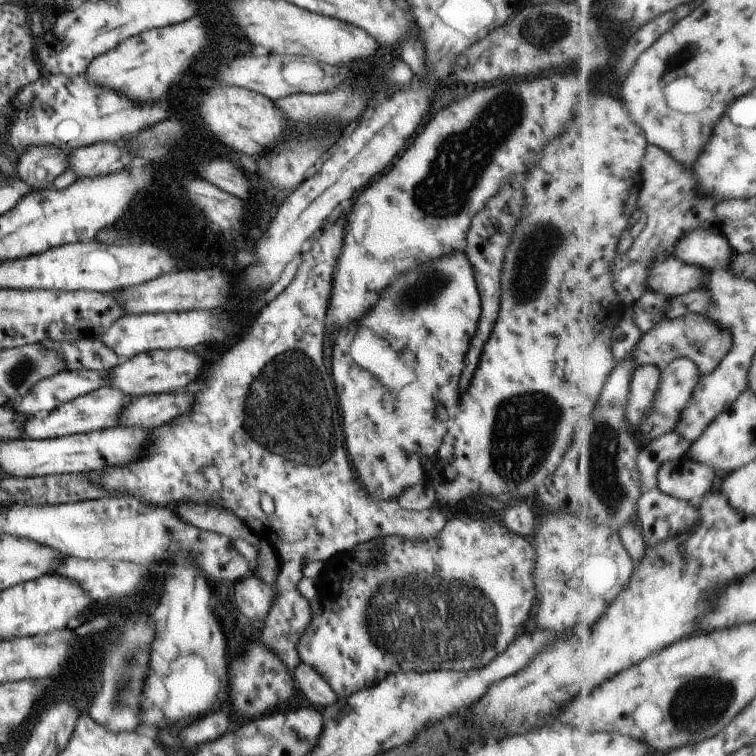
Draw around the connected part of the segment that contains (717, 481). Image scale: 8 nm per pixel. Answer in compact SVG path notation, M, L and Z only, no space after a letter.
M687 453L675 462L666 462L658 479L665 494L688 500L696 507L703 502L705 494L721 486L721 476L716 469L696 463Z

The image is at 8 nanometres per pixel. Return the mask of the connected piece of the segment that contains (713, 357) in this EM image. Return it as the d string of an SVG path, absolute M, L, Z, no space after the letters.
M690 314L681 318L665 319L650 333L644 334L633 356L637 366L655 365L661 370L674 360L687 357L697 364L702 375L708 375L722 364L722 360L732 351L733 346L734 335L728 328L723 328L707 314Z

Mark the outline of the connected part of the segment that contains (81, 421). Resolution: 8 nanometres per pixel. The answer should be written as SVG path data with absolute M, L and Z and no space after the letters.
M99 387L90 393L64 402L46 414L28 417L22 426L23 439L52 439L75 433L111 428L118 424L122 410L129 404L130 398L122 390L113 387Z

